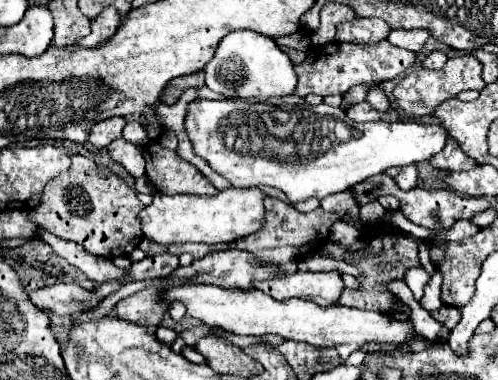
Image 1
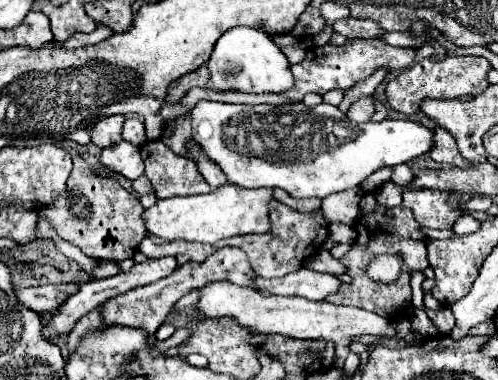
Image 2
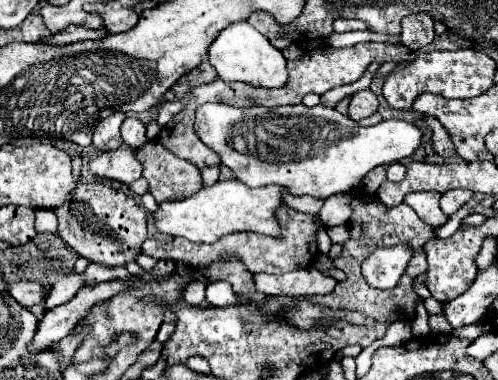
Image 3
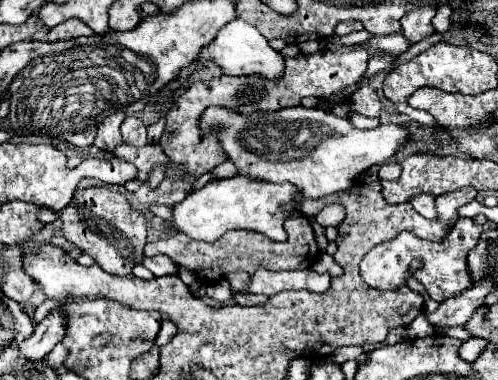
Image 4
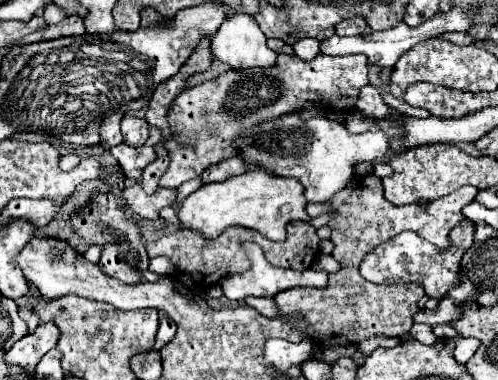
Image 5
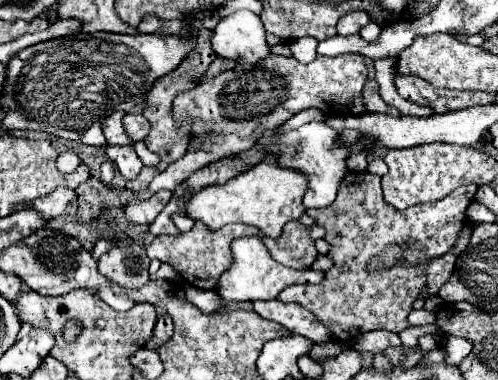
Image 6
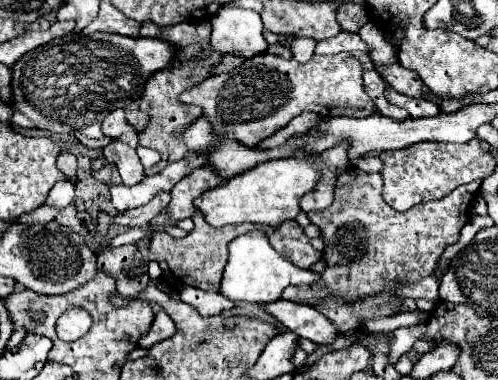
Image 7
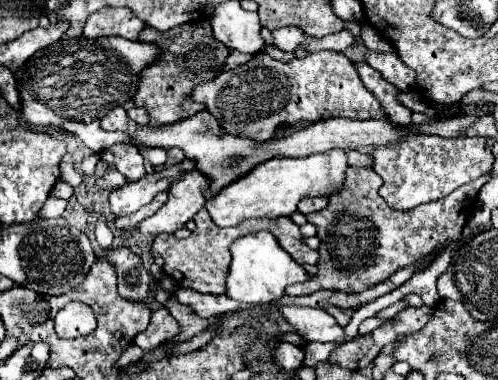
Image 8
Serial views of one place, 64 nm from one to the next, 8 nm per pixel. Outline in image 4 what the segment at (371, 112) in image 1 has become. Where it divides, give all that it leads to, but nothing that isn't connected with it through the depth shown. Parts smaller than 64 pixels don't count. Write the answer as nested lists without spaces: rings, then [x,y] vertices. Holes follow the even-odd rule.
[[[370,86],[358,88],[350,100],[352,100],[352,112],[358,112],[362,116],[376,116],[378,118],[382,112],[382,102]]]

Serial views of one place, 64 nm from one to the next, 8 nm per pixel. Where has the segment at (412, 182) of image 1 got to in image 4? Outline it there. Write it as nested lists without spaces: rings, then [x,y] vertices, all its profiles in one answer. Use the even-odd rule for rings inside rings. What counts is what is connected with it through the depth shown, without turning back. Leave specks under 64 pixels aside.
[[[386,162],[386,164],[382,164],[380,166],[380,172],[378,172],[378,176],[380,176],[380,180],[396,180],[398,176],[400,176],[400,164],[396,164],[396,162]]]

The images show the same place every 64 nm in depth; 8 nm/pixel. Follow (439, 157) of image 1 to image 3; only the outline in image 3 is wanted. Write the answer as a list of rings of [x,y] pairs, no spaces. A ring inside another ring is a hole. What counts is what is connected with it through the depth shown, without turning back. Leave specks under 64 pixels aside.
[[[422,116],[422,120],[432,128],[432,132],[434,132],[434,136],[432,136],[432,142],[434,142],[434,150],[438,152],[438,154],[442,154],[442,156],[456,156],[456,152],[454,152],[454,146],[452,146],[452,142],[450,142],[450,136],[448,136],[448,132],[438,124],[438,120],[436,118],[428,118],[428,116]]]

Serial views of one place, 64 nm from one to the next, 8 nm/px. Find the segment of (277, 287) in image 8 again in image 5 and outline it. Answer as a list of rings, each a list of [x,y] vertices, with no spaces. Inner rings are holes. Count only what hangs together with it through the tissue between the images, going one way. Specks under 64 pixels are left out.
[[[244,242],[242,244],[248,260],[250,260],[250,268],[246,272],[238,272],[238,274],[228,274],[224,276],[224,280],[220,280],[222,292],[226,298],[230,300],[244,300],[246,296],[266,296],[266,298],[274,298],[278,292],[294,288],[294,286],[314,286],[314,288],[322,288],[328,282],[328,274],[326,272],[318,272],[318,270],[284,270],[284,268],[276,268],[272,266],[266,258],[262,248],[256,242]]]

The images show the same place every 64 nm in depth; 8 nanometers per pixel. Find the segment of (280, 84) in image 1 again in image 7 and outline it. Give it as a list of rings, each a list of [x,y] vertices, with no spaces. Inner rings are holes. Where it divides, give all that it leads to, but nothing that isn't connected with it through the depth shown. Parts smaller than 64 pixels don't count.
[[[226,4],[222,6],[222,14],[214,14],[210,24],[212,46],[222,54],[252,58],[268,48],[262,36],[264,28],[258,12]]]

